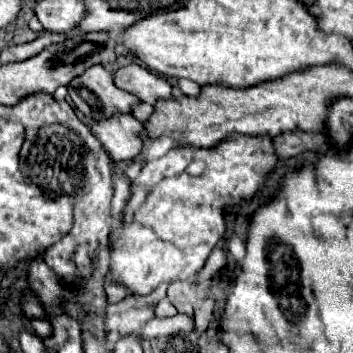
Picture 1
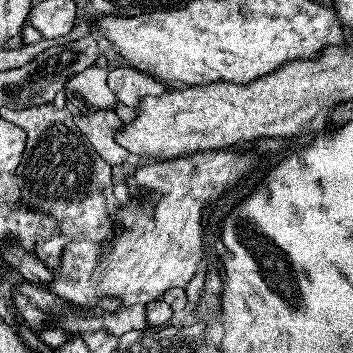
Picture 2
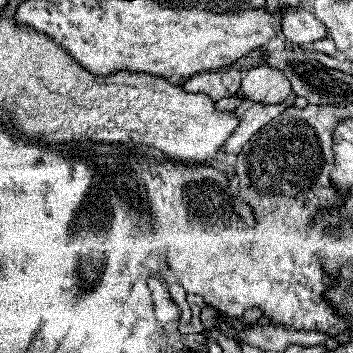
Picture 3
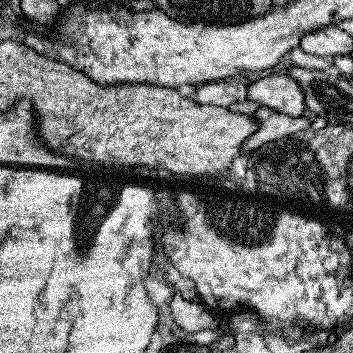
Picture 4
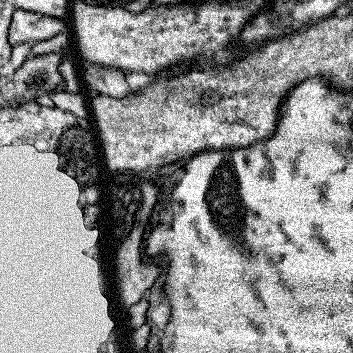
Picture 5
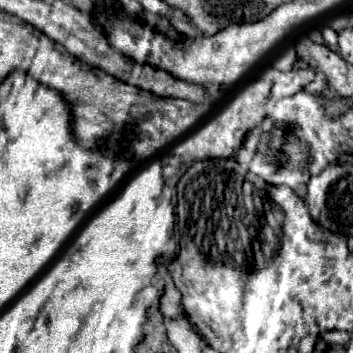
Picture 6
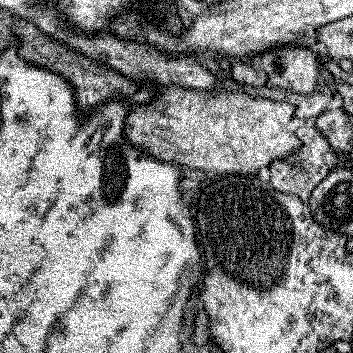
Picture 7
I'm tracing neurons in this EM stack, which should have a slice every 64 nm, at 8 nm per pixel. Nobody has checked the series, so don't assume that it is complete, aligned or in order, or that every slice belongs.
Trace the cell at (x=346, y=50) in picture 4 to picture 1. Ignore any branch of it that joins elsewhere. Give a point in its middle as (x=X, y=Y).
(x=61, y=11)

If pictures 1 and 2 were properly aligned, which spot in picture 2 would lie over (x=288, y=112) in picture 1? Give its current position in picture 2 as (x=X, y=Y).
(x=286, y=111)

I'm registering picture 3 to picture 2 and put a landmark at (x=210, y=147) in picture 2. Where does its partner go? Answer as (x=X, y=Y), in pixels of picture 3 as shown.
(x=141, y=140)

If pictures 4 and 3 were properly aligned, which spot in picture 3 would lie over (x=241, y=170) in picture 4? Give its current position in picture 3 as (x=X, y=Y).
(x=233, y=162)

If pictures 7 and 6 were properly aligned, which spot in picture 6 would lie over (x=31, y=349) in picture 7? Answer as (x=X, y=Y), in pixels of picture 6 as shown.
(x=14, y=335)

